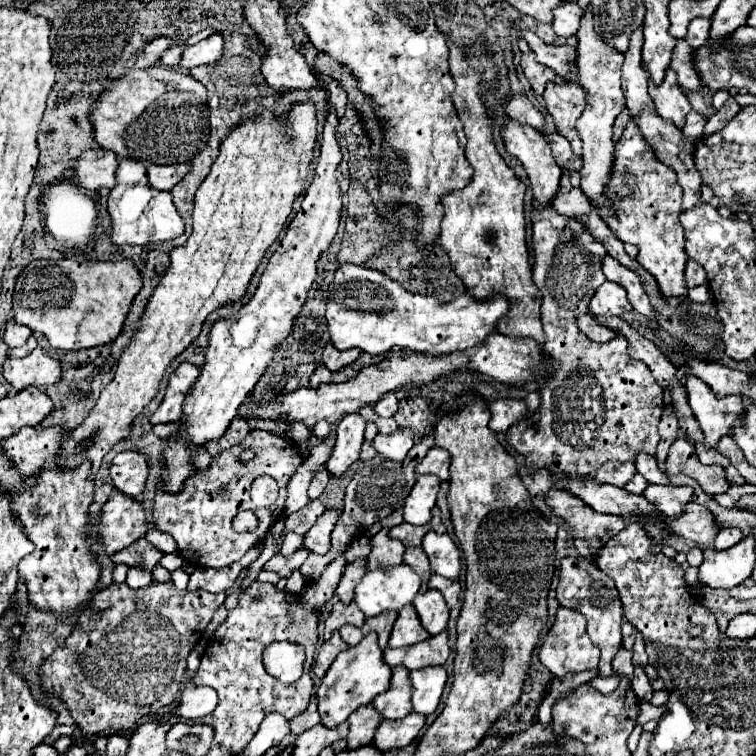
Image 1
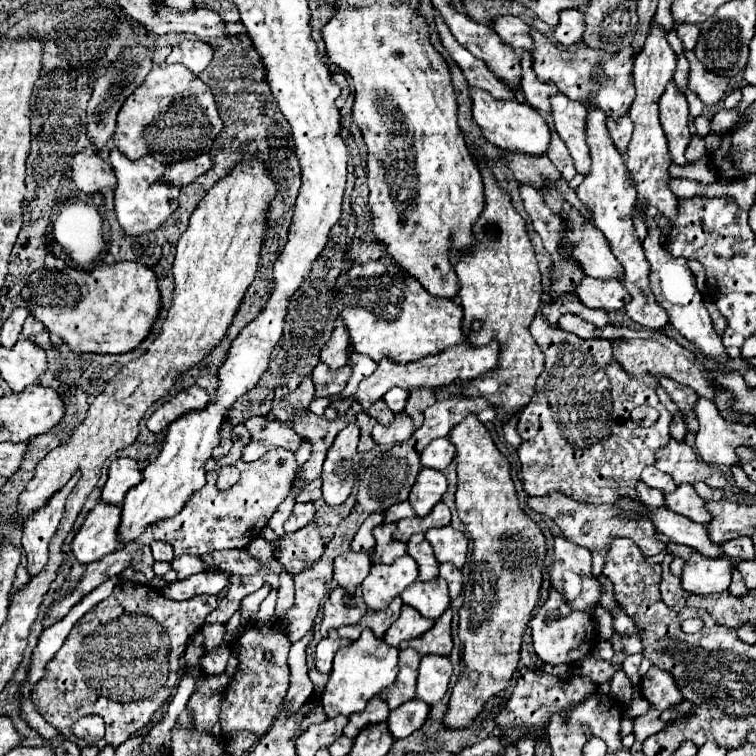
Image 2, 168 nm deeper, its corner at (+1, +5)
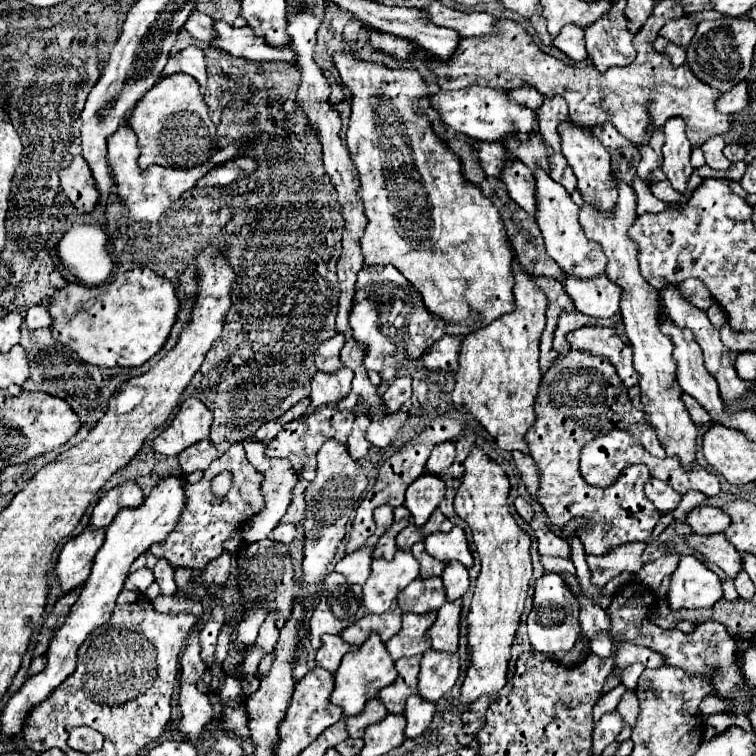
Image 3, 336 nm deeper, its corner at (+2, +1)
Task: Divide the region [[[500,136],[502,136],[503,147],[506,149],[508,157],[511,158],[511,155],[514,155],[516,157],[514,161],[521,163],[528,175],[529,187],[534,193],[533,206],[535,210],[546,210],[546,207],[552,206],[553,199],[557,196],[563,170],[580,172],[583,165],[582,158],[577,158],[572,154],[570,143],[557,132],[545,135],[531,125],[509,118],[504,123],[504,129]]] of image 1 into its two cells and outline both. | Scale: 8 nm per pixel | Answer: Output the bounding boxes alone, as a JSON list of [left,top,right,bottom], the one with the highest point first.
[[500,118,563,210],[547,132,583,172]]

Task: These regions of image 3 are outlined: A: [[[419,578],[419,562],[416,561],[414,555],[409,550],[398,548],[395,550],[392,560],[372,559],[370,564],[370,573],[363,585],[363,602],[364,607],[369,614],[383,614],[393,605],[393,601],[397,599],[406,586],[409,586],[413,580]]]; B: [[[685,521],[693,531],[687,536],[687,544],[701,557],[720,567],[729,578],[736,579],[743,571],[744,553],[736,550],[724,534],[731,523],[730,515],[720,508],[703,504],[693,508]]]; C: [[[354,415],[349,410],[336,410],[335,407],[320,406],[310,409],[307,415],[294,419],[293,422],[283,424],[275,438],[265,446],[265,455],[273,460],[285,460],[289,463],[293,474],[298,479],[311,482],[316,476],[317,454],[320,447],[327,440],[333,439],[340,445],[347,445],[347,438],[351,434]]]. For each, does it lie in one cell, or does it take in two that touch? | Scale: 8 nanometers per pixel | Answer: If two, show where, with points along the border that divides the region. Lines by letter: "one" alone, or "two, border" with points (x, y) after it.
A: one
B: two, border (693, 533), (705, 536), (710, 536), (713, 533), (723, 533)
C: one

